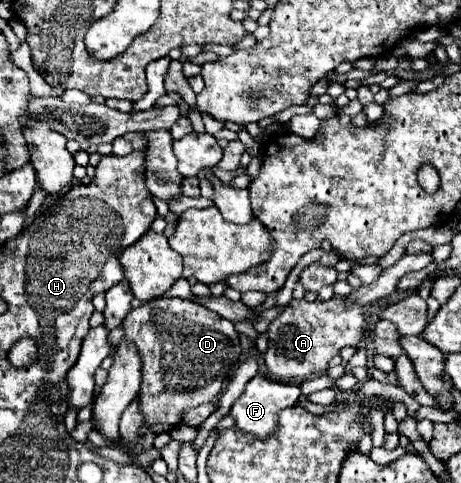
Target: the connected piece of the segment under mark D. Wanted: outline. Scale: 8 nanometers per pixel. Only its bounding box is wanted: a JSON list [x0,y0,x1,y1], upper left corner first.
[121,298,241,428]

